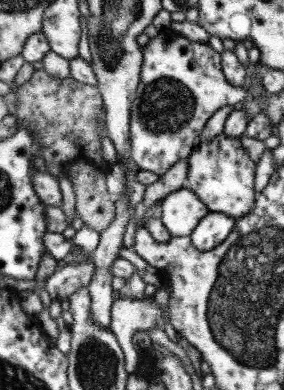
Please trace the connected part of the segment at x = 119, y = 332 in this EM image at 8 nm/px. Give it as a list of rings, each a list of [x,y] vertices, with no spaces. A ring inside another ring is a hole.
[[[126,296],[124,299],[113,299],[109,311],[109,329],[123,353],[124,363],[128,374],[131,374],[138,356],[132,346],[131,338],[134,332],[146,332],[146,330],[161,327],[163,321],[160,307],[154,299],[134,300]]]

